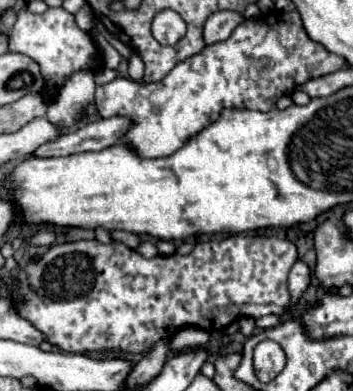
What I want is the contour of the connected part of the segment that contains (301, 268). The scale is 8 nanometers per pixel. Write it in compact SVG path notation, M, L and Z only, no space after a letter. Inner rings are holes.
M297 261L289 273L289 293L291 293L291 307L299 301L299 297L303 295L305 287L309 285L309 277L311 271L303 261Z

